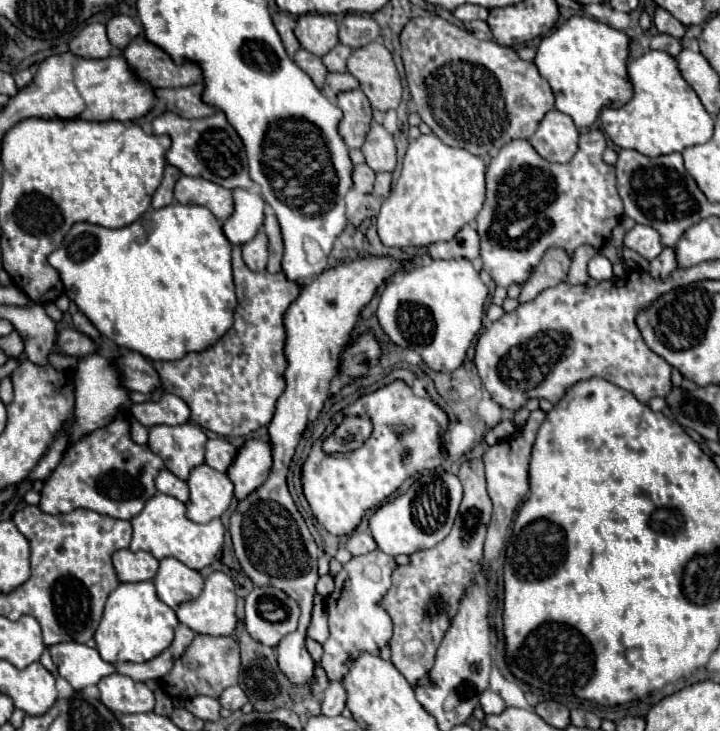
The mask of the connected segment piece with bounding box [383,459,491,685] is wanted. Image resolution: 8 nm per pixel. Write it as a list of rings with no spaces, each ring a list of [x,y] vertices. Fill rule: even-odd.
[[[465,461],[459,469],[459,481],[463,483],[463,501],[451,533],[435,547],[409,555],[407,565],[397,565],[393,571],[393,585],[383,599],[383,607],[393,619],[393,637],[389,641],[391,661],[411,685],[433,667],[435,651],[457,615],[463,595],[475,585],[481,569],[479,561],[483,559],[483,541],[491,519],[491,499],[485,489],[483,461]]]

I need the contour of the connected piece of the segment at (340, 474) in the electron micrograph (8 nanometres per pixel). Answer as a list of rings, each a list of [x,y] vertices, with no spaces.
[[[393,381],[365,395],[363,403],[373,423],[367,445],[349,453],[329,455],[321,449],[319,439],[301,469],[303,493],[311,513],[331,535],[349,535],[361,523],[365,511],[379,507],[405,479],[441,463],[441,435],[449,421],[445,411],[429,397],[417,397],[403,381]]]

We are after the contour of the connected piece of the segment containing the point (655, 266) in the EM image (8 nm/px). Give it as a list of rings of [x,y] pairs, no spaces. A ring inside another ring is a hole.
[[[665,247],[661,251],[659,257],[655,257],[649,265],[651,275],[655,275],[657,279],[663,279],[667,275],[671,275],[671,271],[677,269],[677,255],[675,255],[675,247]]]

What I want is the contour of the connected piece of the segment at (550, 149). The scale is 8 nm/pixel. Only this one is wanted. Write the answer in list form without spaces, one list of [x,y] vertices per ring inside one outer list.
[[[553,109],[543,117],[529,143],[543,159],[567,163],[577,151],[577,137],[579,131],[573,125],[573,119]]]

